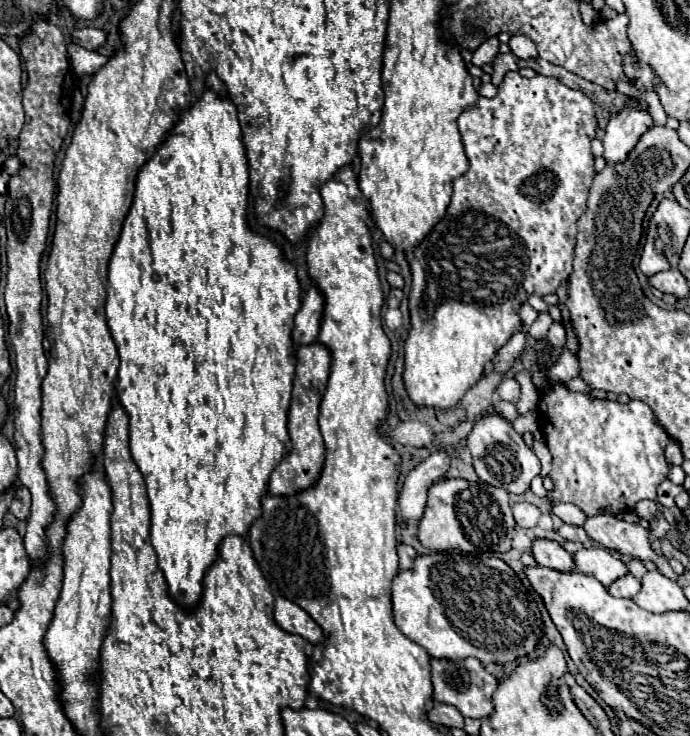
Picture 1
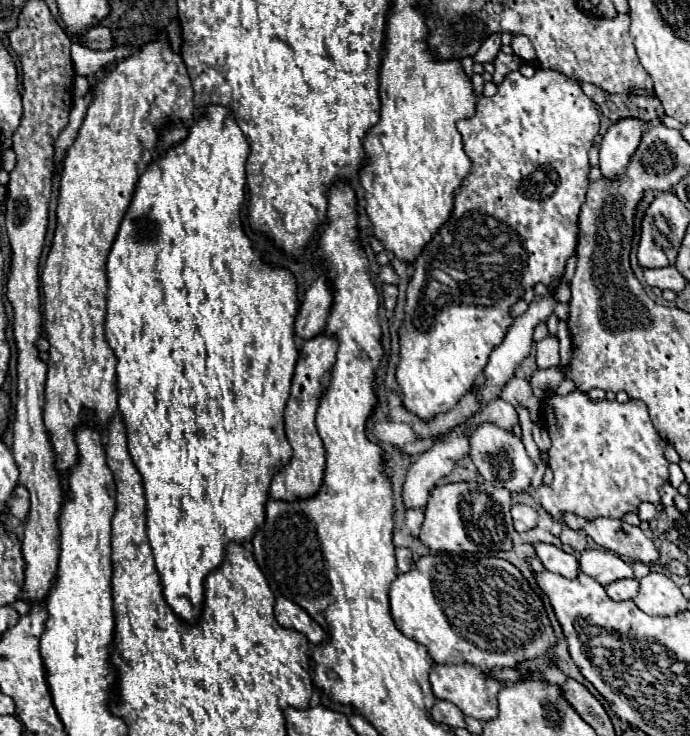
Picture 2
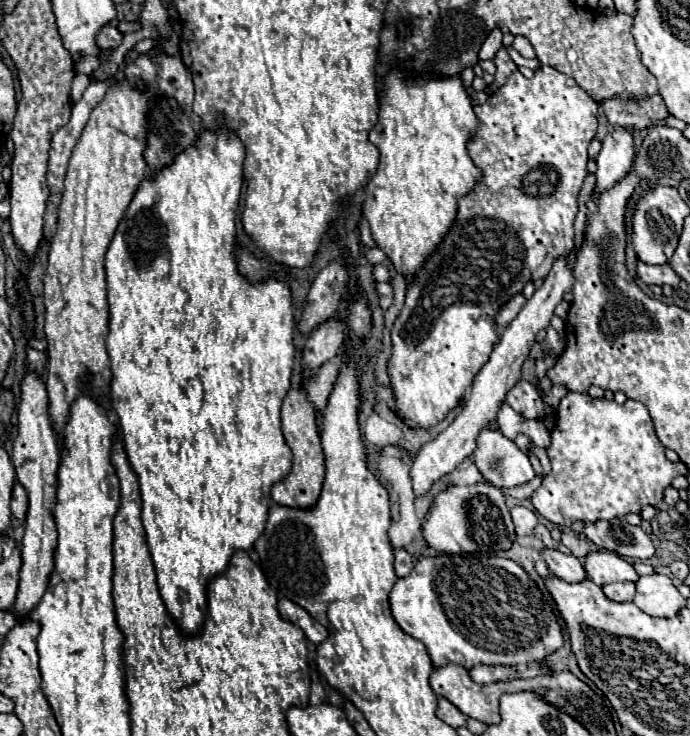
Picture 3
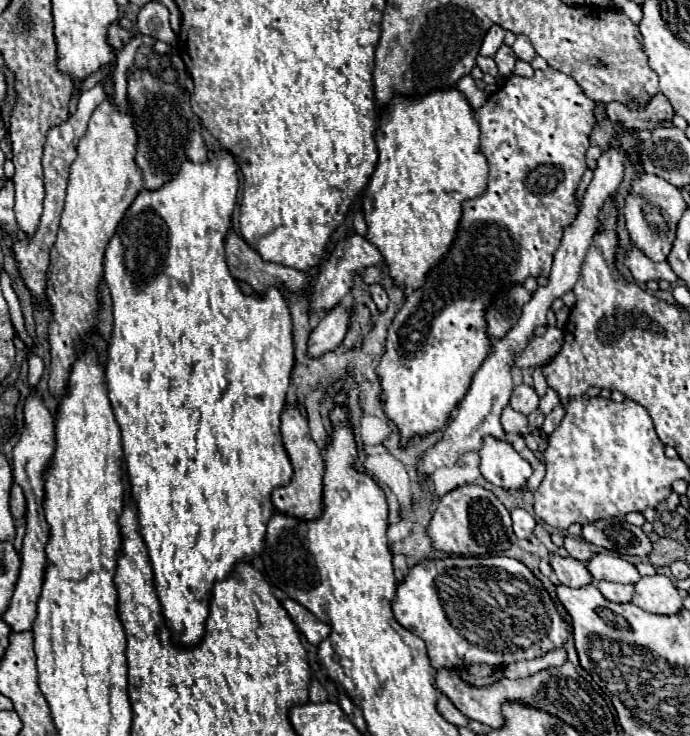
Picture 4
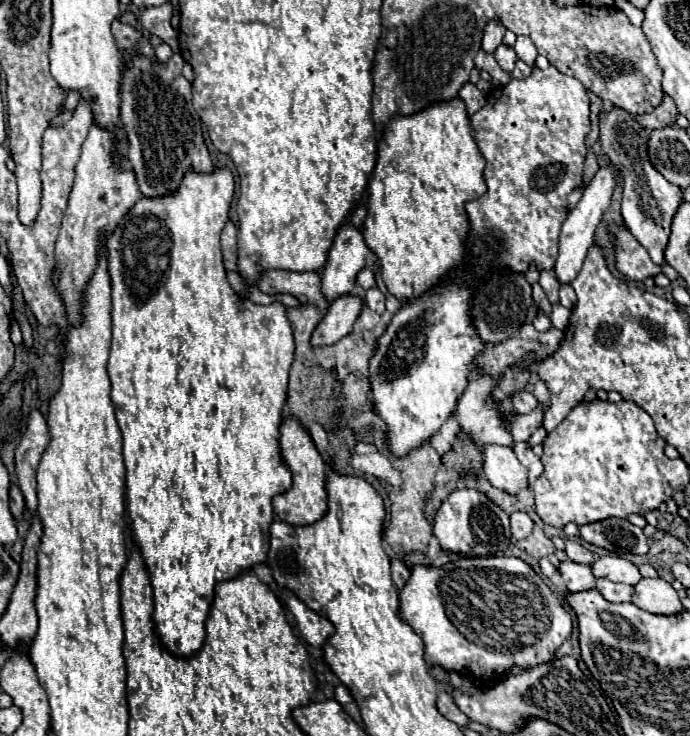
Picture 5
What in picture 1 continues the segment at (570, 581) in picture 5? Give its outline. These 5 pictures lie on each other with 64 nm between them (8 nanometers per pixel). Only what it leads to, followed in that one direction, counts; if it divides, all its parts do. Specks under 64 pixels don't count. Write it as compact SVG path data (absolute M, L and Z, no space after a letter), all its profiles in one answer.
M536 538L532 544L532 556L540 566L554 568L560 572L574 570L572 554L568 554L558 542L548 540L548 538Z

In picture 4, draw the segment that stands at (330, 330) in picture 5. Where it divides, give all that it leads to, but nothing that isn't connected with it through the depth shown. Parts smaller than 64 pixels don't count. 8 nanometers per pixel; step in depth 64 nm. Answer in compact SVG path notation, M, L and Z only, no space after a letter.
M336 306L324 318L320 318L308 340L308 356L320 358L326 352L336 350L346 336L348 318L350 316L346 314L346 310L342 306Z

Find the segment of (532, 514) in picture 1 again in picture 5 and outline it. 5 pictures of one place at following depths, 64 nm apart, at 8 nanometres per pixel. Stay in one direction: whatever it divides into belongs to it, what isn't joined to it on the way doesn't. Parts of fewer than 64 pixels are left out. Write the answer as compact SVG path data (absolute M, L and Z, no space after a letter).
M512 512L510 514L510 530L516 540L526 538L532 532L532 528L534 528L534 522L526 512Z

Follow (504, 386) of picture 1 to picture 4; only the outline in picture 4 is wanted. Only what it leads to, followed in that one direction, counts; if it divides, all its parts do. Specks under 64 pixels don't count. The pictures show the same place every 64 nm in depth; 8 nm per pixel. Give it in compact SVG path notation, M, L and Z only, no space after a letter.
M520 384L514 388L512 396L510 396L510 406L516 410L516 412L522 412L522 414L532 414L536 408L538 408L538 394L532 386L528 384Z

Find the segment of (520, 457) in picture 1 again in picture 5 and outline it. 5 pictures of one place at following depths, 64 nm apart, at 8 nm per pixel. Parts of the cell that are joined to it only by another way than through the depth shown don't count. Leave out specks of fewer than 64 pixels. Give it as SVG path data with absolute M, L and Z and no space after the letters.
M486 444L484 454L484 474L494 488L500 488L508 494L518 494L528 488L528 468L520 464L514 450L508 446Z

